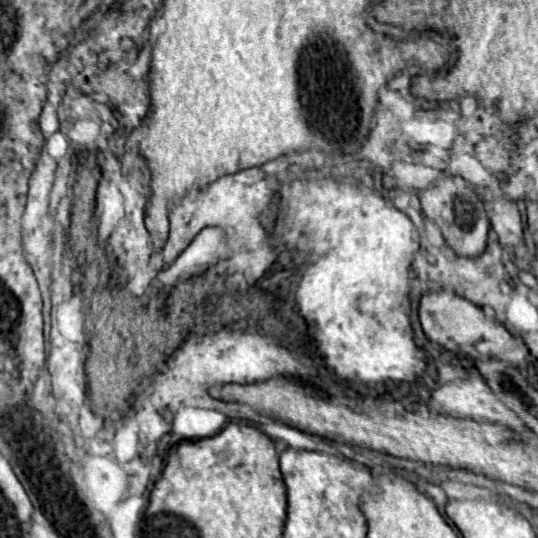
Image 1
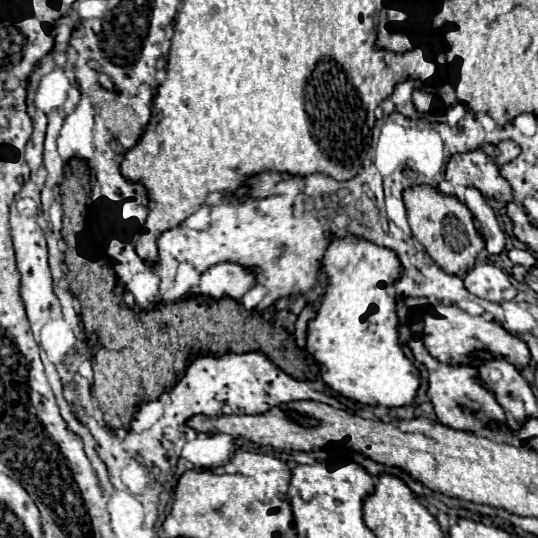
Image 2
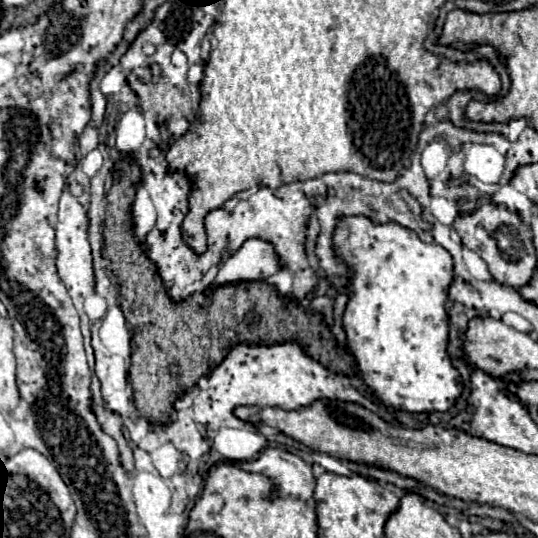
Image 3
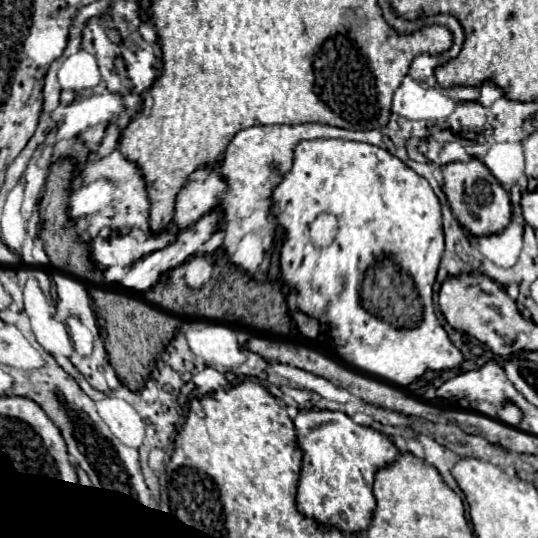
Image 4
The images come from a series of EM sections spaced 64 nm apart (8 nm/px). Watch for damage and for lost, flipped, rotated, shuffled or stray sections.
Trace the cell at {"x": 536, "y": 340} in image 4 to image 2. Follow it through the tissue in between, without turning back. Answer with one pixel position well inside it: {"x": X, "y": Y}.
{"x": 452, "y": 337}

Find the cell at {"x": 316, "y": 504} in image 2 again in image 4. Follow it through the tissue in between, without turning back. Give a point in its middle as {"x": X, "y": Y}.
{"x": 339, "y": 461}

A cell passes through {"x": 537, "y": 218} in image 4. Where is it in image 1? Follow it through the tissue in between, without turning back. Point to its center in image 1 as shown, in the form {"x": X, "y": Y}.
{"x": 504, "y": 218}

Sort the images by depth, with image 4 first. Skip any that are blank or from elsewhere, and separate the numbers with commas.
4, 1, 3, 2

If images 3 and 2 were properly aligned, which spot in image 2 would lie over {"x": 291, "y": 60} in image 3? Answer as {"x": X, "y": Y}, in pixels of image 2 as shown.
{"x": 246, "y": 78}

